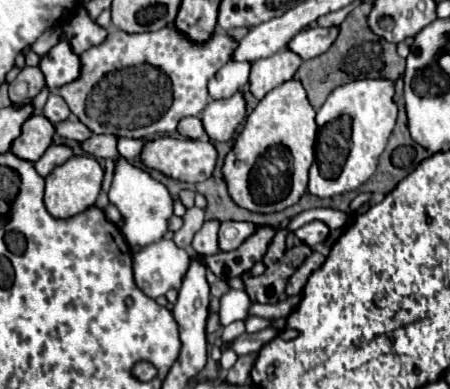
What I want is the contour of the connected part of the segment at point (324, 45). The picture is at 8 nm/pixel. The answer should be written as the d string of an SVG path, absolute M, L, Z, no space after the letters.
M331 26L331 28L307 28L303 32L299 32L291 42L289 48L299 54L303 60L315 58L321 52L329 50L329 44L333 44L333 40L337 40L337 32L341 28L339 26Z

